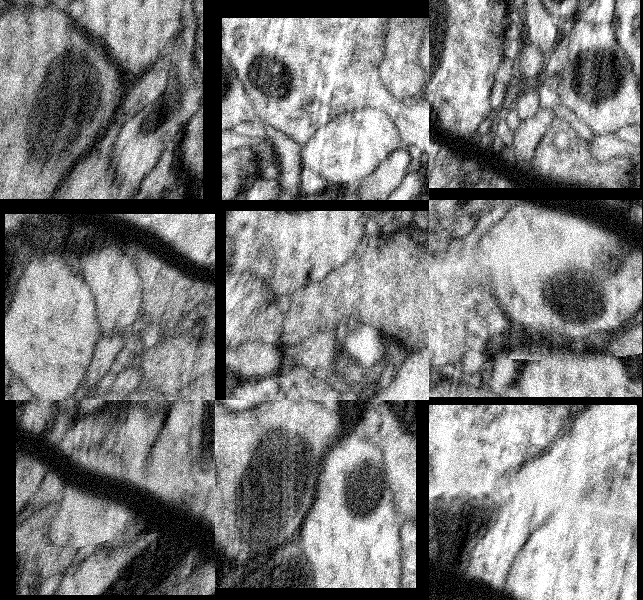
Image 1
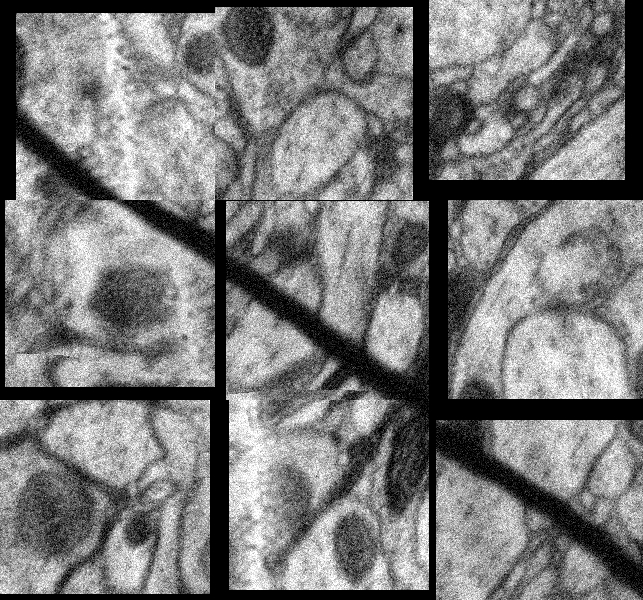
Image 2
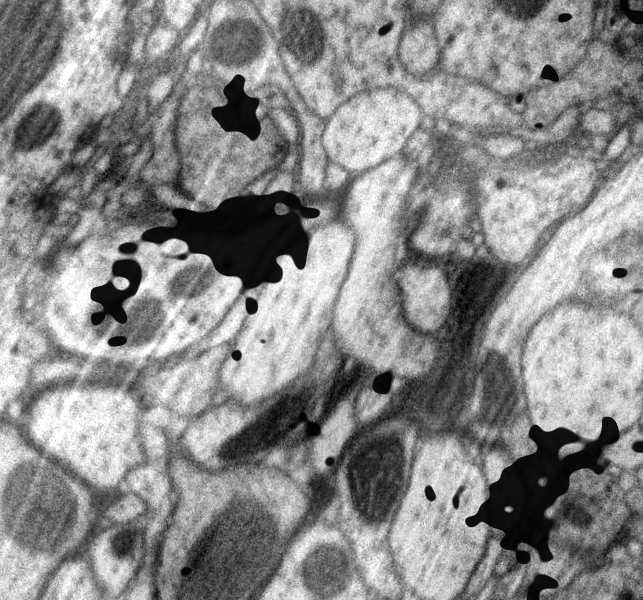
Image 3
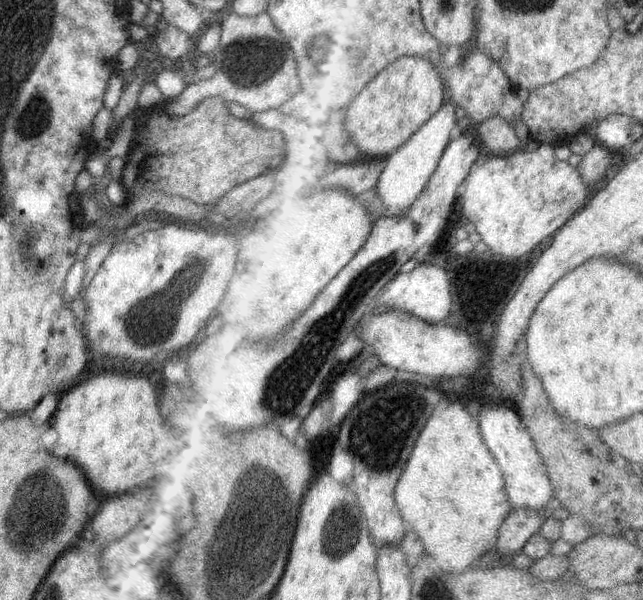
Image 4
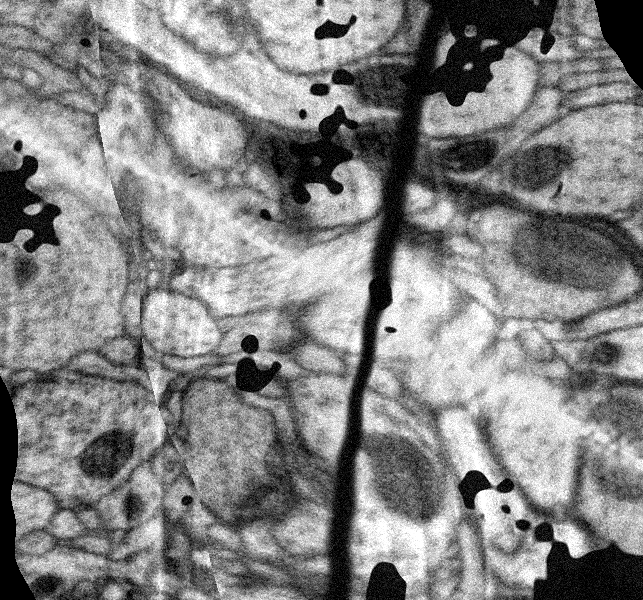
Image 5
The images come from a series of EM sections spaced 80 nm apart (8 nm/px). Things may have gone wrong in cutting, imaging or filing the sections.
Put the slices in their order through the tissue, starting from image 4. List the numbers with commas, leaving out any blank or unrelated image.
4, 1, 3, 2, 5

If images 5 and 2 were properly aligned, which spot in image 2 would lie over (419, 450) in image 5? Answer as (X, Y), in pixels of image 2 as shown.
(137, 322)

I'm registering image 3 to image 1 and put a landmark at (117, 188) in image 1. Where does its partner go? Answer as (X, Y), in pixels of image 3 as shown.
(106, 579)

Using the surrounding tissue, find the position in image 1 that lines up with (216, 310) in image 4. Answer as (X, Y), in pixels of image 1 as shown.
(38, 488)

